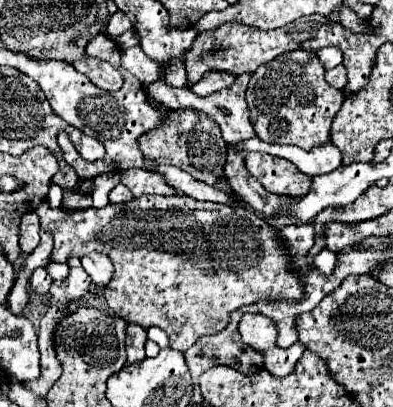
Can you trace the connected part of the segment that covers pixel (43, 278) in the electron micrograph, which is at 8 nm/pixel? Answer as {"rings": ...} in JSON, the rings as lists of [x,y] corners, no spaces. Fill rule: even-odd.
{"rings":[[[41,267],[41,269],[37,269],[37,271],[31,275],[29,285],[31,285],[31,289],[33,289],[35,293],[45,295],[45,293],[49,291],[49,287],[51,287],[51,281],[53,281],[53,279],[49,277],[47,269],[45,269],[45,267]]]}

